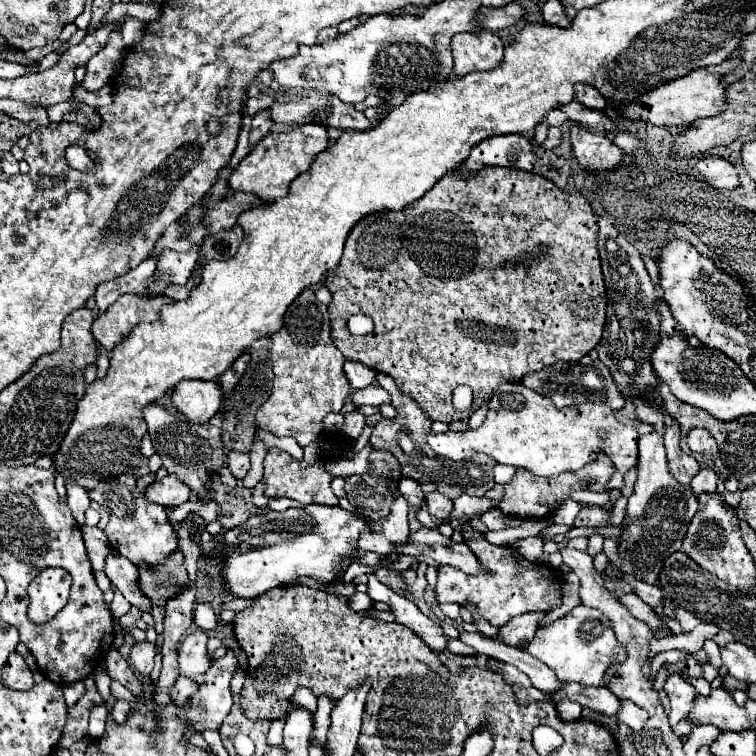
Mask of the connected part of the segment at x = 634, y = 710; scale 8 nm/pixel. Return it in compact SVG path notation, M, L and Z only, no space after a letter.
M620 700L620 708L618 708L618 712L616 712L616 720L618 720L620 724L630 726L634 732L640 732L642 726L644 726L644 722L648 720L648 712L642 710L642 708L638 708L638 706L636 706L634 702L630 702L630 700Z

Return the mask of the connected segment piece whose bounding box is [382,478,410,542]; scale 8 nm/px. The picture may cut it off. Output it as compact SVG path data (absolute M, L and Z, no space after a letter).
M388 478L388 482L390 482L390 490L394 494L394 502L392 502L390 514L382 520L382 526L384 526L382 534L388 540L406 542L408 534L410 534L410 528L408 528L408 504L406 504L406 500L402 500L396 482L392 478Z

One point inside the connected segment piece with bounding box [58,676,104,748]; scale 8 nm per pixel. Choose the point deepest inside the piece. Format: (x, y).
(76, 727)

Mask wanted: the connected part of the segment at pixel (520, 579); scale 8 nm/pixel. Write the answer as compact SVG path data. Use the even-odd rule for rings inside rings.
M448 518L444 522L448 522L454 530L462 530L464 542L478 556L480 572L464 574L462 570L450 568L450 566L438 568L438 586L436 586L438 600L440 602L456 602L460 606L466 602L474 604L478 608L478 614L482 618L486 618L492 626L498 626L498 628L502 626L498 632L498 638L504 644L508 644L512 648L526 646L534 638L534 630L538 628L536 622L540 618L544 618L544 612L554 610L562 604L564 574L558 568L552 568L548 564L528 562L522 554L518 554L510 546L490 544L482 532L468 526L470 518L462 518L462 520ZM508 620L510 620L510 624L506 624Z

